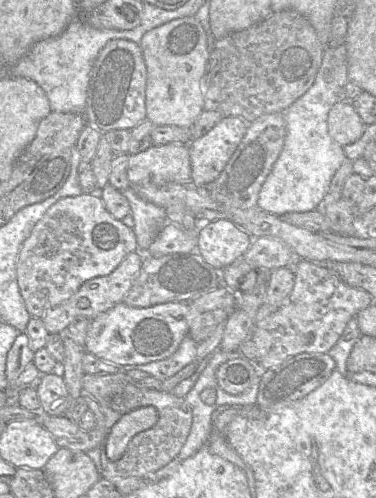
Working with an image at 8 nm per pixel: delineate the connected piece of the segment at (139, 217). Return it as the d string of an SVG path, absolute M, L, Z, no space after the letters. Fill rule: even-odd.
M133 186L120 191L127 198L131 208L138 249L147 252L149 246L167 224L166 212L163 208L140 198Z

